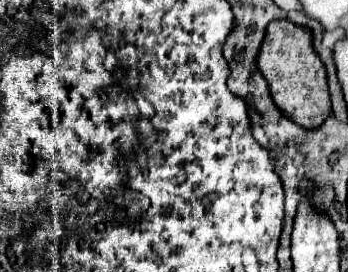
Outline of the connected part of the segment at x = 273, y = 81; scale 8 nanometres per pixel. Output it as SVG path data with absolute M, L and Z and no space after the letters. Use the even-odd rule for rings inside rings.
M271 23L257 55L257 67L269 85L275 105L279 107L279 111L285 113L285 117L293 119L305 129L315 129L321 127L331 115L327 73L319 55L313 49L309 31L301 31L301 27L295 23Z

